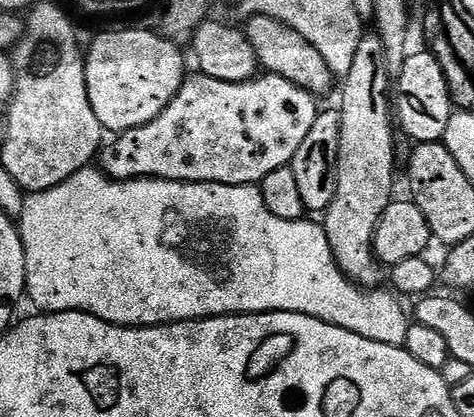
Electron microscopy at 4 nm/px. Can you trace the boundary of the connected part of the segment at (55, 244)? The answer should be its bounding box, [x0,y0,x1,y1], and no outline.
[17,165,409,347]

